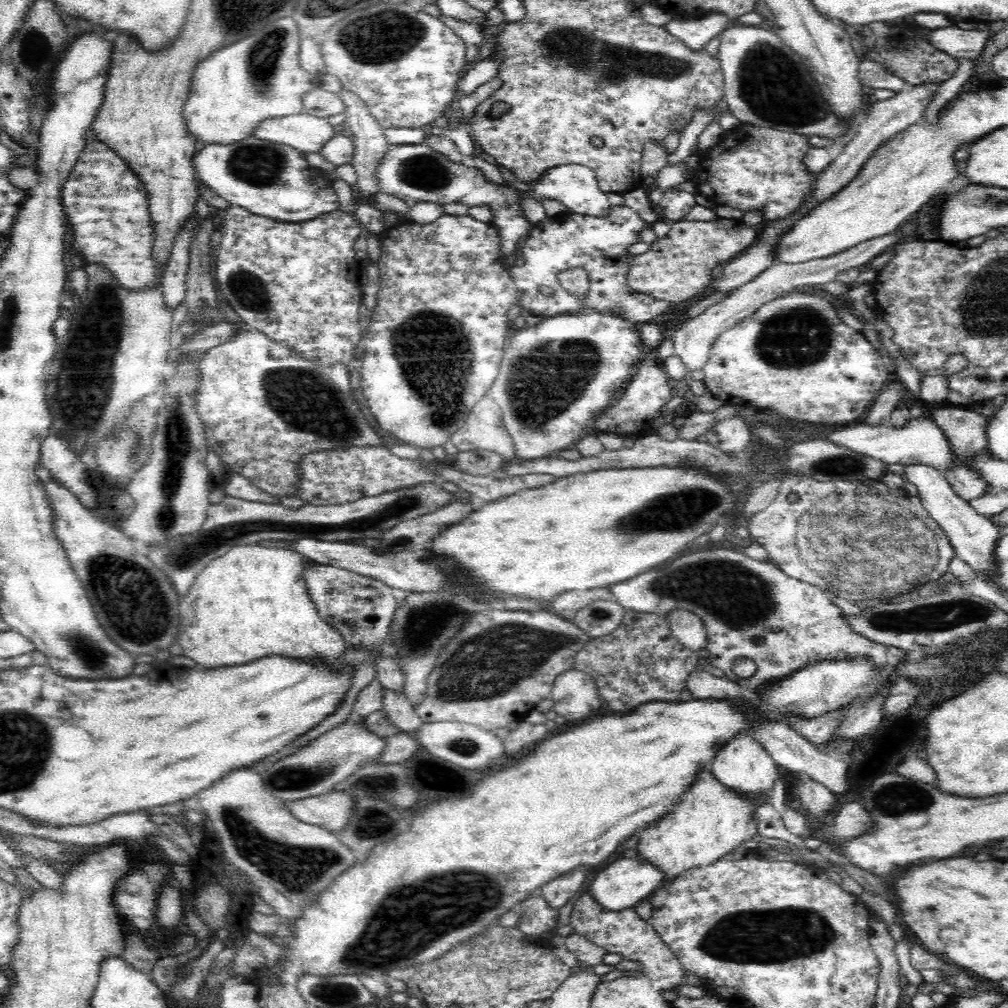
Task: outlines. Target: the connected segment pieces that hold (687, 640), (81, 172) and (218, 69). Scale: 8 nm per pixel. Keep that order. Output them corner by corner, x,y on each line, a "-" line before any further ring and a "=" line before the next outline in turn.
682,609
672,610
667,619
672,634
682,645
688,649
693,649
699,654
703,653
707,646
708,633
697,613
=
98,139
88,143
78,158
79,162
62,186
62,200
67,212
67,220
72,227
71,232
74,234
74,245
79,249
83,262
95,267
107,268
119,285
126,290
146,290
154,282
163,280
163,277
158,275
160,267
156,265
152,253
154,223
148,209
148,193
140,177
110,145
=
291,16
274,20
258,32
245,36
228,46
220,47
194,69
191,93
184,104
184,119
188,133
205,143
232,144
249,137
257,124
264,119
302,113
301,96
312,87
318,87
319,75
304,70
299,63
302,36

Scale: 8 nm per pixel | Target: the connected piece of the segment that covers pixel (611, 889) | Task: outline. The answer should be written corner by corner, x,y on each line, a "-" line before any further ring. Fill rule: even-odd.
622,858
614,864
610,864
600,874
596,874
587,893
604,911
618,912
634,907
644,898
649,898
654,891
666,884
665,881
666,875
654,864
644,861
644,859
640,860
640,858

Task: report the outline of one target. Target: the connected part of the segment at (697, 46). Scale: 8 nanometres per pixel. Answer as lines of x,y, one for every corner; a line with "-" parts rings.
703,14
690,20
672,20
663,28
684,41
692,50
702,50
712,38
726,31
731,20
724,14

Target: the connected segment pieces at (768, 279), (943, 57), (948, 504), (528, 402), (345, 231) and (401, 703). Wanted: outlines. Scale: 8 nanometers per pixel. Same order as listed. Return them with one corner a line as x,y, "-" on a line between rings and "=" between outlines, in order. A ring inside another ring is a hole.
894,231
890,234
861,242
860,244
856,244
855,247
832,256
827,256
825,259
812,259
796,264
776,262
770,265
764,272
758,274
754,280
744,283
721,302
709,306
703,313
688,319
679,328
672,331
671,335
673,337
675,355
684,363
688,372
702,371
703,366
708,363
708,356
710,356
713,342
725,330
732,328
740,320
744,320
744,318
748,318
748,316
754,314
762,304
766,304
766,302
770,302
784,293
793,291
798,286
806,286
806,284
818,286
820,284
826,284
826,282
834,282
840,272
844,272
844,270
848,270
849,268
864,266
872,258
878,256
878,254
882,254
887,248
894,247
896,242
898,242
899,234
900,232
897,233
897,231
=
903,18
892,22
871,23
868,25
850,25
842,23
847,32
852,32
852,47
858,60
874,60
892,73
900,76
910,86
922,83
942,83
954,76
958,68
958,58
941,50
936,50
927,39
928,30
922,26
906,24
=
903,464
903,476
917,488
924,509
946,533
955,553
978,575
988,580
995,577
993,552
998,540
998,528
988,517
978,514
969,502
960,498
938,469
924,464
=
586,305
579,311
544,316
535,326
524,326
508,337
503,348
492,396
498,402
503,426
514,441
519,462
548,457
556,450
571,448
584,436
600,412
608,409
630,382
644,356
639,324
622,315
604,313
=
233,205
226,213
224,231
220,252
215,257
215,284
242,318
242,324
293,348
314,365
353,362
352,354
359,354
354,348
358,350
365,326
362,288
357,281
359,263
354,251
354,240
366,232
362,223
340,209
296,223
278,221
=
384,687
382,704
389,720
401,732
412,735
416,729
419,729
420,725
424,724
413,709
410,699
403,692
392,691

